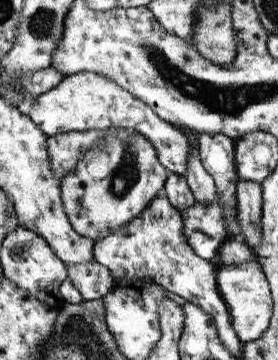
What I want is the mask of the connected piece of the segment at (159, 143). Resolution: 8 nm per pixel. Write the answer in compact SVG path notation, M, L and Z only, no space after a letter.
M84 71L66 76L60 86L44 94L39 102L27 109L50 137L72 131L106 130L110 127L134 129L151 139L158 151L160 163L169 174L186 176L188 159L195 150L191 138L179 127L160 118L148 104L136 99L136 96L101 73Z

